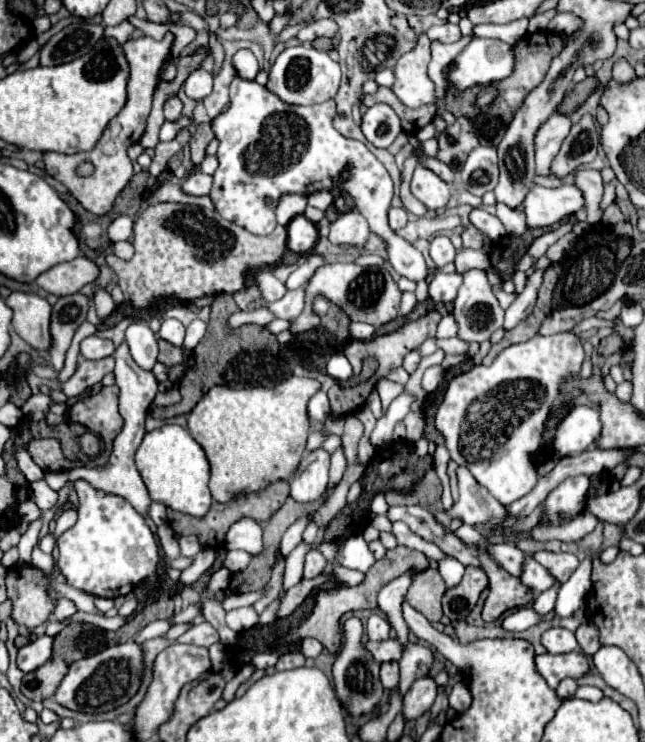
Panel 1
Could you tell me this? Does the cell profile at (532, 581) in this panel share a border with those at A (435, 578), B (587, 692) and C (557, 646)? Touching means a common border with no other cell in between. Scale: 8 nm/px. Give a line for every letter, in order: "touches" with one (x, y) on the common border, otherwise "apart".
A: apart
B: apart
C: apart

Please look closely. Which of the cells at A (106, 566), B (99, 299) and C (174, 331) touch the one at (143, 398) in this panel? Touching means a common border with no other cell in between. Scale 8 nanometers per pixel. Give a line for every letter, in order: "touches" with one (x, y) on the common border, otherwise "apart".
A: touches (109, 494)
B: apart
C: apart

